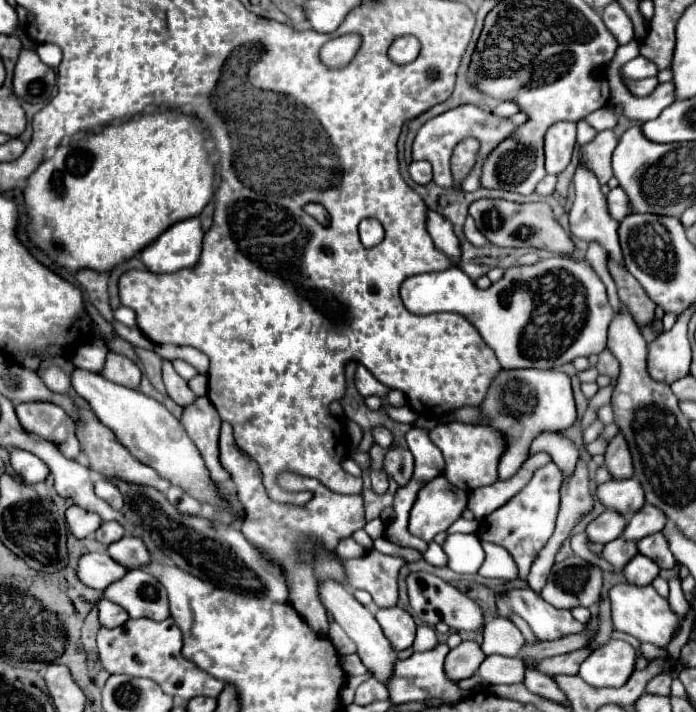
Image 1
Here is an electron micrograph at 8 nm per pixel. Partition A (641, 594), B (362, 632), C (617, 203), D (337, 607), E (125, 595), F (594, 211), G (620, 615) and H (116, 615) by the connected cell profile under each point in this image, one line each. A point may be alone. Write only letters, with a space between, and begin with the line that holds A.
A G
B D
C
E
F
H

